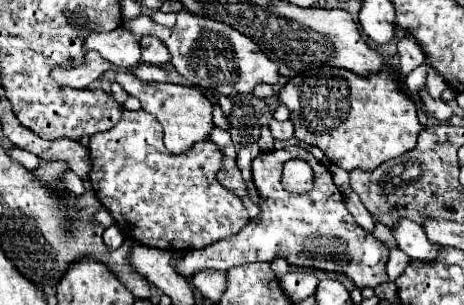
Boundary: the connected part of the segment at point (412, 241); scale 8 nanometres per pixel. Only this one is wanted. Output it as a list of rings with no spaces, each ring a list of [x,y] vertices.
[[[401,219],[393,227],[393,235],[399,243],[399,249],[403,249],[411,259],[437,261],[437,257],[441,253],[441,245],[431,243],[425,235],[425,229],[409,219]]]

